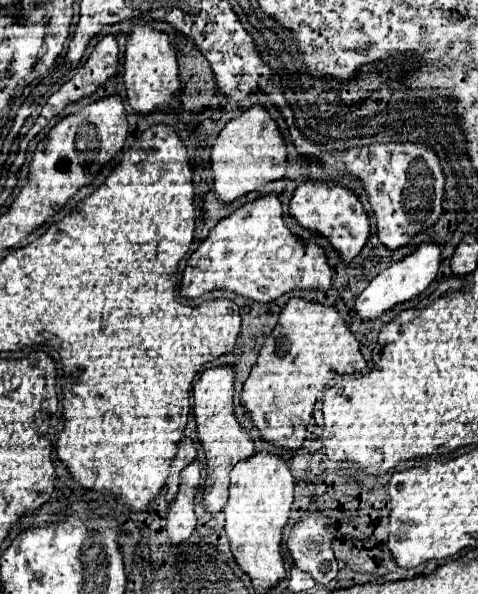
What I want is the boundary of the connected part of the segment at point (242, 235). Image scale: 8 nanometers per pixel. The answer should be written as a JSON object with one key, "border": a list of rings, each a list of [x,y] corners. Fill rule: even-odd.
{"border":[[[272,193],[242,205],[210,231],[208,239],[200,243],[186,263],[180,297],[196,299],[204,293],[224,289],[256,303],[270,303],[290,291],[328,291],[332,285],[330,277],[332,271],[324,251],[316,243],[300,243],[288,231],[282,219],[282,203]]]}

